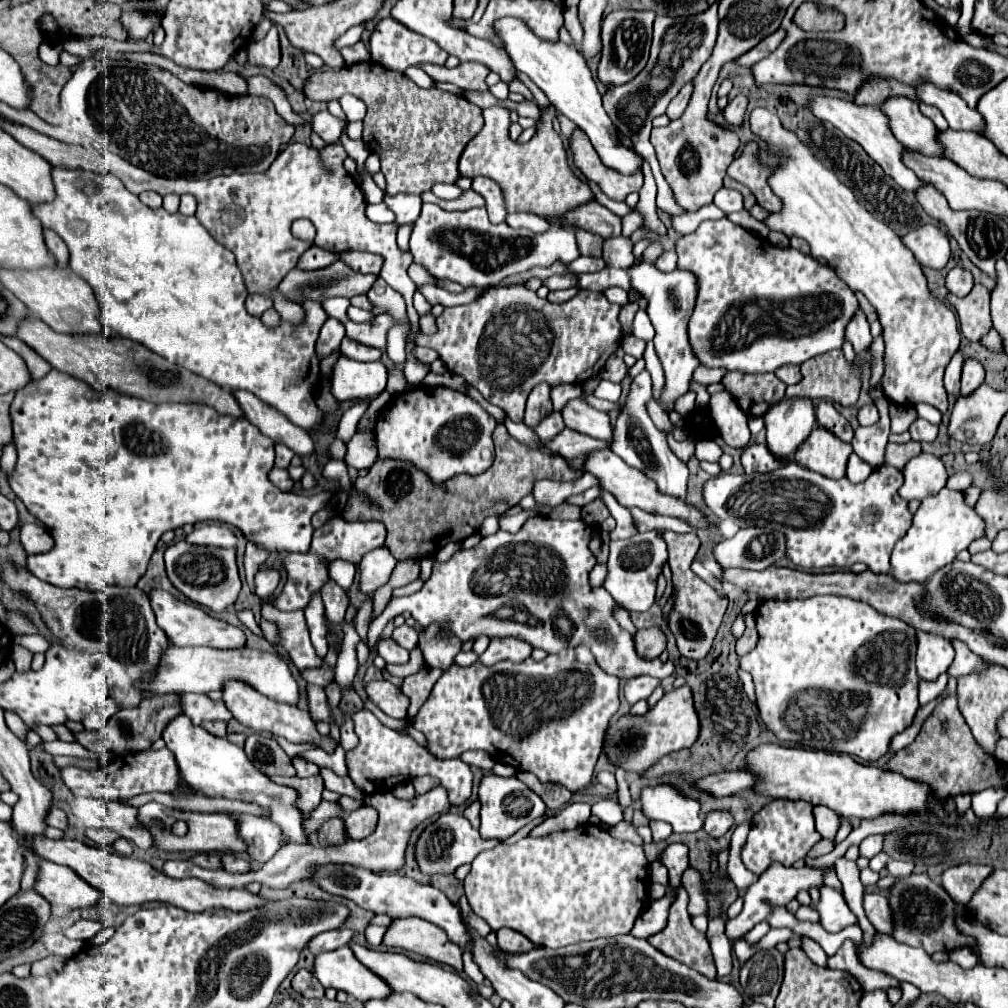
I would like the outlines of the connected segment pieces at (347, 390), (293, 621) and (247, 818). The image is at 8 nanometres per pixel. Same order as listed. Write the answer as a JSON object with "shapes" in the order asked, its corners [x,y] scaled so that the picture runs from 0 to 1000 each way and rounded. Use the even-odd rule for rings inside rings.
{"shapes":[[[[342,352],[330,362],[328,370],[328,390],[334,398],[354,398],[354,396],[370,396],[384,382],[384,364],[378,358],[358,360],[350,358]]],[[[265,597],[260,603],[260,611],[271,616],[279,626],[279,642],[287,642],[287,650],[295,664],[314,663],[318,654],[309,642],[305,618],[301,606],[279,606]]],[[[231,807],[231,811],[237,816],[239,830],[243,834],[247,834],[245,848],[251,854],[263,856],[283,838],[283,830],[279,826],[279,820],[271,818],[271,814],[257,813],[251,809],[239,809],[239,807]]]]}

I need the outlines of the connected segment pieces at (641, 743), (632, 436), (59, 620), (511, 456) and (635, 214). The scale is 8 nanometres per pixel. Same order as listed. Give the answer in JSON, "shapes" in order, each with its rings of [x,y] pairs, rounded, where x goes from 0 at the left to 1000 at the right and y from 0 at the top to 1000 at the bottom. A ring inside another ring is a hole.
{"shapes":[[[[678,680],[678,682],[662,688],[650,699],[650,703],[642,705],[640,709],[636,709],[636,711],[620,709],[612,717],[608,717],[604,721],[602,739],[598,745],[608,755],[608,759],[616,759],[620,765],[636,767],[642,761],[646,761],[648,757],[652,757],[658,749],[686,741],[693,731],[693,723],[695,723],[695,715],[691,711],[689,699],[688,699],[686,684],[682,680]]],[[[644,368],[634,370],[628,376],[626,388],[624,388],[624,396],[620,398],[620,406],[614,410],[614,416],[610,420],[610,438],[608,438],[608,447],[626,463],[638,467],[644,475],[648,475],[652,479],[652,485],[656,485],[656,489],[660,491],[668,491],[668,493],[676,493],[680,495],[682,489],[682,477],[684,477],[684,465],[682,461],[670,453],[670,449],[664,445],[662,436],[658,432],[658,428],[654,428],[646,414],[642,412],[642,398],[646,396],[646,374]]],[[[15,559],[3,561],[1,576],[17,586],[25,586],[43,610],[47,622],[61,634],[61,640],[66,644],[86,646],[90,662],[98,664],[108,672],[110,691],[116,693],[122,701],[136,701],[140,695],[140,686],[134,684],[136,672],[152,666],[162,644],[166,644],[168,634],[156,622],[152,604],[148,600],[146,588],[136,582],[106,582],[104,586],[90,588],[80,584],[61,584],[51,578],[39,576],[25,564],[19,564]],[[96,648],[102,648],[104,654],[96,655]]],[[[497,420],[489,428],[489,438],[493,438],[493,451],[491,459],[481,469],[471,473],[453,471],[439,481],[430,481],[410,459],[374,457],[366,463],[362,473],[354,473],[350,479],[348,493],[338,511],[342,517],[378,517],[384,523],[380,543],[384,543],[394,557],[422,555],[432,551],[445,537],[455,539],[473,529],[481,513],[495,513],[515,501],[521,491],[529,489],[531,477],[568,477],[578,471],[578,467],[570,467],[563,455],[515,439]]],[[[626,209],[624,213],[622,213],[622,231],[618,231],[618,233],[626,233],[630,227],[634,227],[638,223],[638,213],[634,211],[634,209]]]]}

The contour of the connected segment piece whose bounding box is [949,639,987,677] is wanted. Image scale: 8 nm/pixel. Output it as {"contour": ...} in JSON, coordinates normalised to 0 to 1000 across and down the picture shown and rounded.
{"contour":[[[943,636],[949,650],[947,650],[947,656],[945,660],[941,662],[941,670],[943,672],[953,672],[953,670],[959,670],[959,668],[965,668],[965,666],[971,666],[971,664],[977,664],[977,656],[973,652],[969,652],[967,648],[961,646],[961,642],[953,636]]]}

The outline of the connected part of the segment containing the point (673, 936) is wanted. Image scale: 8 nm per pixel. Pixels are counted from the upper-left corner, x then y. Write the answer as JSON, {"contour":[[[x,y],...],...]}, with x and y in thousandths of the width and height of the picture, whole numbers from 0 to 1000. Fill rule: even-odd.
{"contour":[[[672,882],[672,892],[664,902],[664,916],[658,924],[644,930],[644,936],[660,945],[662,949],[680,955],[682,959],[693,963],[699,969],[707,969],[707,947],[699,926],[691,924],[686,918],[686,910],[682,906],[682,886],[680,882]]]}

